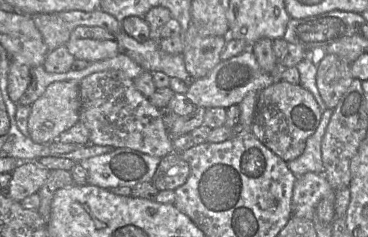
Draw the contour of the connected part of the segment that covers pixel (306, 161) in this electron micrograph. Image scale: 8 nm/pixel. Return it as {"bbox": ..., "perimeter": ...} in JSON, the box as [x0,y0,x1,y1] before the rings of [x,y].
{"bbox":[287,108,333,177],"perimeter":[[[327,108],[322,113],[320,123],[315,133],[307,139],[303,153],[298,158],[287,161],[289,169],[296,177],[301,177],[308,172],[324,174],[321,144],[333,111]]]}

